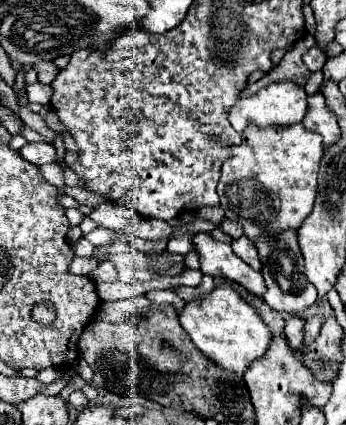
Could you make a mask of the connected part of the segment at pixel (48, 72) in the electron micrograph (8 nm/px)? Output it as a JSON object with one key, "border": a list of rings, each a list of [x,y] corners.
{"border":[[[38,62],[34,70],[38,72],[38,82],[42,84],[50,84],[58,74],[58,68],[54,66],[54,62]]]}

